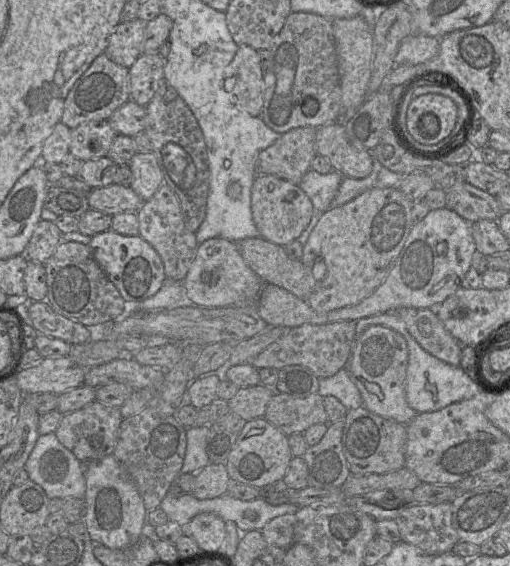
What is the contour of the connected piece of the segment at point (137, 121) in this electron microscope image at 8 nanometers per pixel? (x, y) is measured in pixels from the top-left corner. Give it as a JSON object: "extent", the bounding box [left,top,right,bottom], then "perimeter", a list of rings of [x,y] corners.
{"extent":[107,101,146,137],"perimeter":[[[128,101],[117,108],[107,120],[118,135],[133,137],[144,132],[146,119],[145,106]]]}

